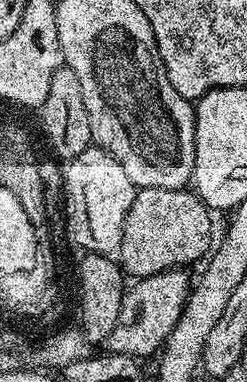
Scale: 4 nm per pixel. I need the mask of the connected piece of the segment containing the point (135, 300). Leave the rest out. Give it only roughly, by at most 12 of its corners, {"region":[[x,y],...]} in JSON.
{"region":[[180,268],[124,291],[111,346],[156,355],[193,285]]}

